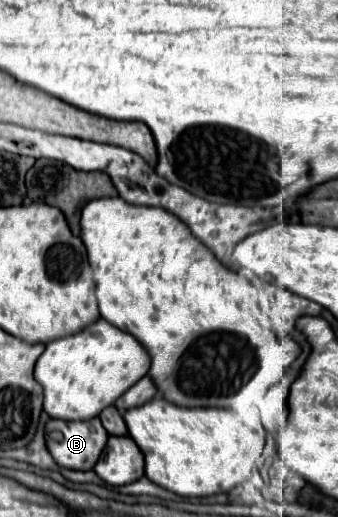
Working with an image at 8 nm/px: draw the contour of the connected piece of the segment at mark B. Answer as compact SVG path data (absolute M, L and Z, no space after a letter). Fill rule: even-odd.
M98 417L88 421L50 419L46 423L46 445L54 461L68 469L88 471L106 447L108 433Z

